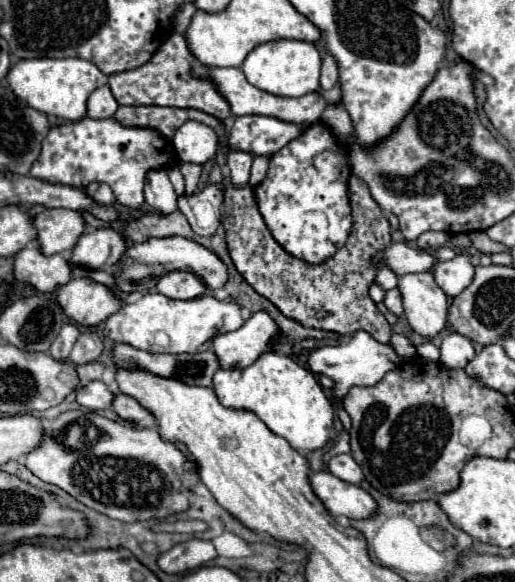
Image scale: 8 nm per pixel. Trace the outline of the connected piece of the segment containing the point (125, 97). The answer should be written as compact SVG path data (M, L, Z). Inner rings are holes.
M174 33L162 43L162 47L154 53L154 57L148 63L144 63L142 67L110 75L108 77L108 87L112 89L112 95L120 105L194 107L194 109L200 109L200 111L206 111L206 113L218 117L220 121L228 119L232 115L230 113L230 103L218 91L216 83L210 77L206 77L206 75L196 77L192 73L192 69L196 65L198 65L196 57L190 53L186 37L182 33Z

